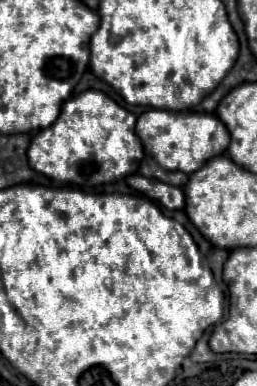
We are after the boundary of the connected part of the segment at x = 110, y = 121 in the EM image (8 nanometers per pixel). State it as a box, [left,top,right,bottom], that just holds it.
[29,91,143,185]

